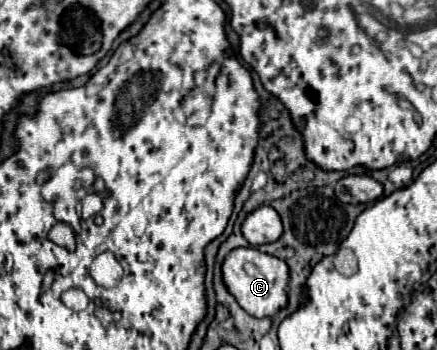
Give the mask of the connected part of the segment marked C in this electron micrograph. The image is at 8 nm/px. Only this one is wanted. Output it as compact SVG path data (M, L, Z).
M249 246L249 248L231 250L223 260L221 276L229 294L237 300L237 304L255 318L273 316L287 302L287 292L285 292L287 278L289 278L287 264L271 254L259 252L257 248Z

